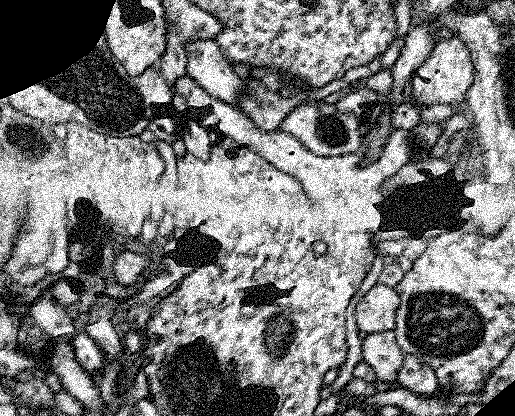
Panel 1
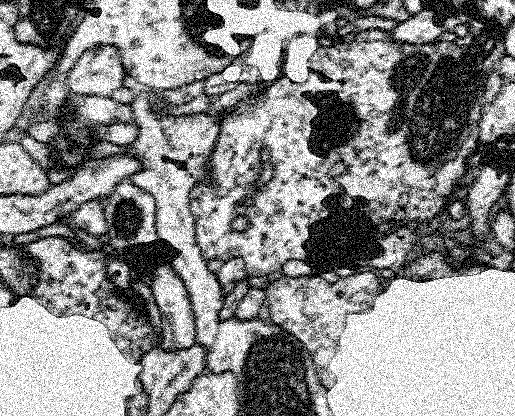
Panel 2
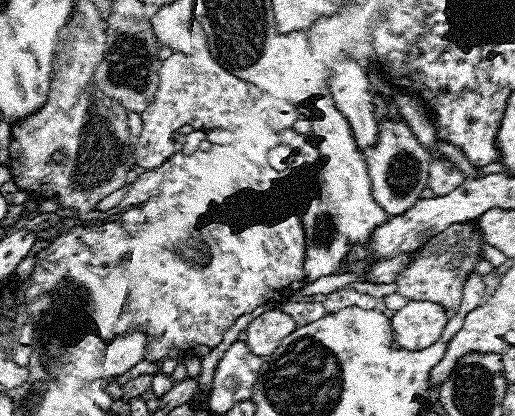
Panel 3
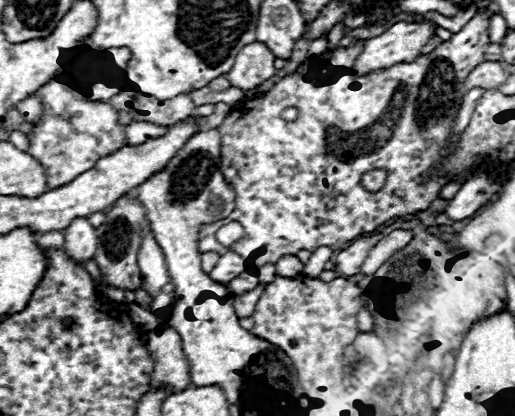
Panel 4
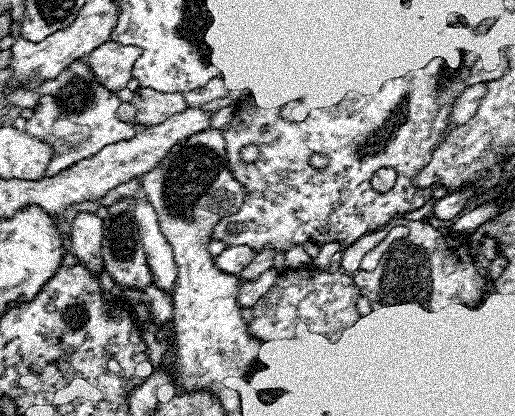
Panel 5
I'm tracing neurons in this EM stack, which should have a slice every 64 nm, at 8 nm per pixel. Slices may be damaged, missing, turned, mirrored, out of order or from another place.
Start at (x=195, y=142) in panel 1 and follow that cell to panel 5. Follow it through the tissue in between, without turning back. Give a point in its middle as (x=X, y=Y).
(x=233, y=260)

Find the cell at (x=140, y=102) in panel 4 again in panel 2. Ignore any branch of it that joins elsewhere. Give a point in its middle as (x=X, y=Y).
(x=176, y=97)

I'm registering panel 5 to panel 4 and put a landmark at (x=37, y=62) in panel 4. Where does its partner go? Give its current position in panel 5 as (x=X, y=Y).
(x=55, y=58)

